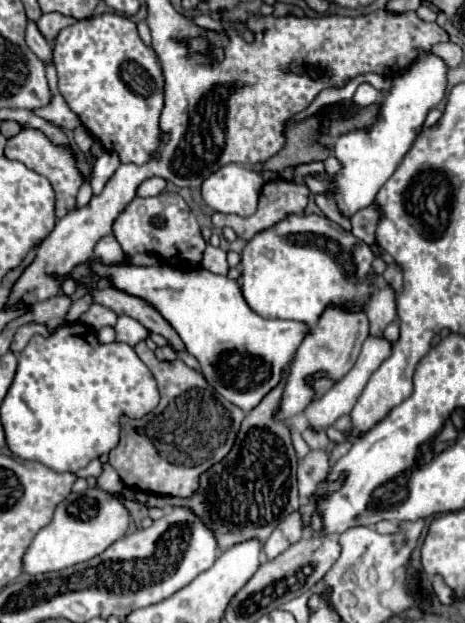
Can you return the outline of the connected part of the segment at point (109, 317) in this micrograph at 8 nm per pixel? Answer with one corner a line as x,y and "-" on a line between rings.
91,304
91,308
85,314
81,314
79,322
91,326
93,330
99,330
103,326
115,326
117,314
105,306
101,306
101,304

